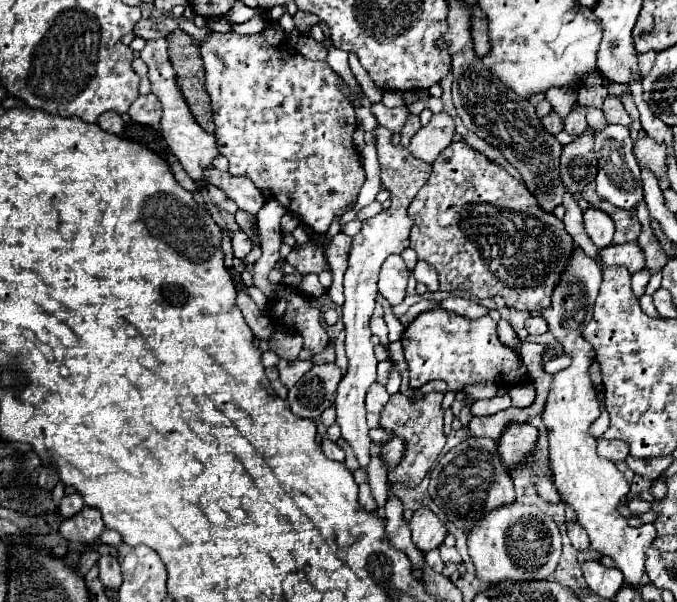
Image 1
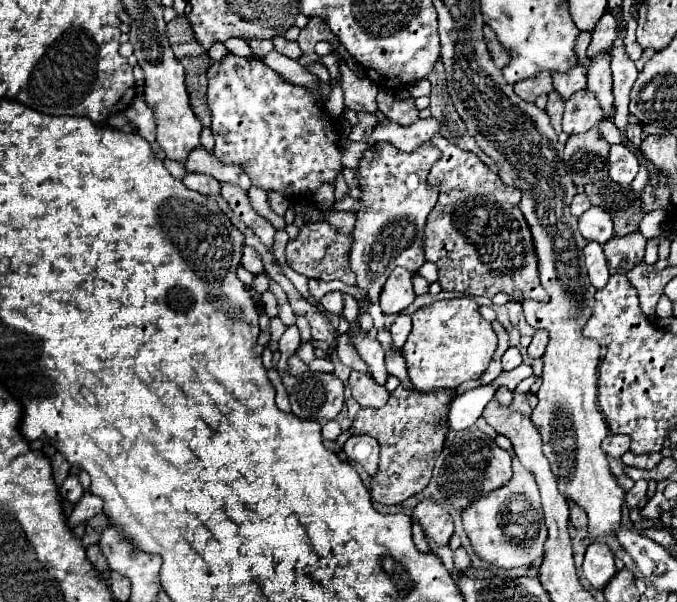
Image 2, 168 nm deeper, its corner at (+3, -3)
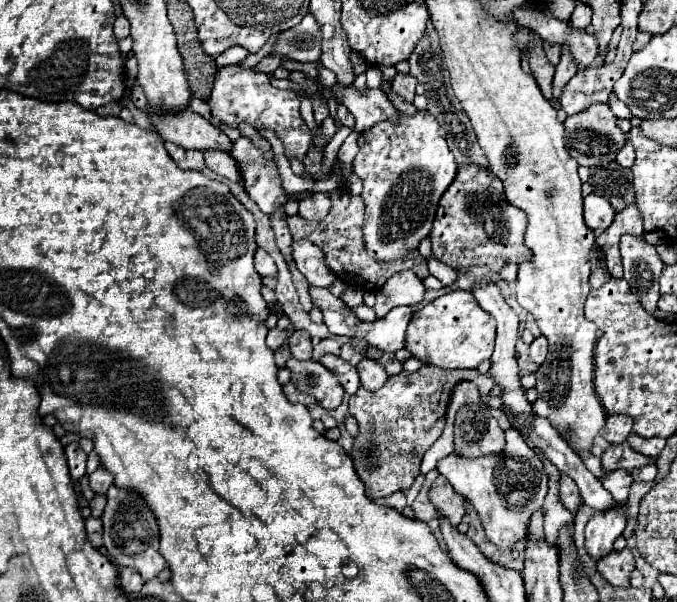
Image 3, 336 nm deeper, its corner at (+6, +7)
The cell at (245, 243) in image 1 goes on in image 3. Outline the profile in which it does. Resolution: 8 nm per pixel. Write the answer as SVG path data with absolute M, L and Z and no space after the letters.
M258 247L254 253L254 267L262 277L276 277L276 263L262 247Z

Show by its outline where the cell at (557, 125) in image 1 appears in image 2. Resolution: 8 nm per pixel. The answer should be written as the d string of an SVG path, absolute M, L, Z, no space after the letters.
M553 89L549 93L549 101L547 101L547 115L551 117L551 125L557 133L561 133L561 115L563 115L563 107L565 107L565 101L563 97Z

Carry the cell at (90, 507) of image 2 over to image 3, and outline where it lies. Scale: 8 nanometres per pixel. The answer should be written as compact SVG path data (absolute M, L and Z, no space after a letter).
M96 469L90 477L88 477L88 483L90 483L90 489L96 493L96 495L102 495L108 491L108 487L112 485L112 475L110 473L104 473L104 469Z

